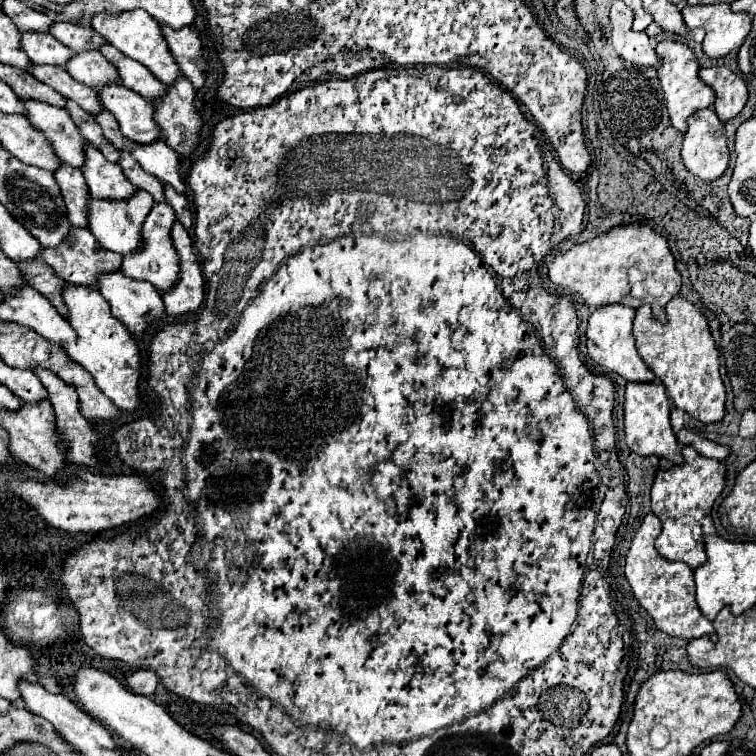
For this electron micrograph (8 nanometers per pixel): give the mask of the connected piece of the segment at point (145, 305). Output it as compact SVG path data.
M108 272L108 274L98 274L96 276L96 288L98 292L104 296L104 300L110 304L110 312L114 318L118 318L120 322L124 322L128 326L130 332L134 334L142 334L148 326L148 318L150 322L158 320L160 316L164 316L164 306L162 306L162 298L158 294L158 290L150 284L150 282L142 282L136 278L128 278L120 272Z

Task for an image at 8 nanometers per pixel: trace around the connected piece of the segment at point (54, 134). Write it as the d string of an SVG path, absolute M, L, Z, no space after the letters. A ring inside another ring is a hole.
M22 100L28 122L46 136L52 150L62 162L82 166L82 142L86 142L64 108L54 108L38 100Z

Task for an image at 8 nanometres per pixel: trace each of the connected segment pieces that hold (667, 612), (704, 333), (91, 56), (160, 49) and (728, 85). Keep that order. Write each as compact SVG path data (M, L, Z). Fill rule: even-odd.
M648 514L644 522L640 524L638 532L634 534L632 546L626 554L626 580L632 586L632 592L640 606L652 616L654 624L658 630L666 632L668 636L692 640L700 636L714 636L714 626L704 614L700 612L696 600L694 600L694 580L692 580L692 570L686 564L672 562L662 558L656 548L654 540L660 534L660 520L654 514Z
M672 298L666 304L666 316L668 322L662 324L654 318L648 304L636 310L634 338L638 354L656 374L656 378L660 378L660 382L666 386L668 398L674 402L676 408L682 408L692 418L704 424L720 422L724 416L726 392L718 372L718 350L708 330L706 318L688 300L682 298Z
M88 50L88 52L78 52L74 54L64 68L68 74L72 74L78 82L98 88L98 82L118 82L116 68L98 52L98 50Z
M134 10L134 12L120 12L120 14L108 14L108 12L100 12L92 16L92 28L104 36L112 46L116 46L122 54L126 54L128 58L144 64L160 82L172 82L174 78L180 76L180 70L176 66L176 62L172 62L168 44L160 32L160 24L150 18L150 14L146 14L144 10Z
M726 66L700 68L698 76L704 84L708 84L716 92L714 110L722 122L728 122L730 118L740 114L740 110L748 100L748 90L740 76L736 76Z

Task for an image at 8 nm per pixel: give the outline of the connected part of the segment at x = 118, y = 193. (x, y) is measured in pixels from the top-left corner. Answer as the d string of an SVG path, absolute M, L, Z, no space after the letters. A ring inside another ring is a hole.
M84 144L84 166L80 170L94 198L122 200L130 198L130 194L134 194L136 190L122 174L122 168L108 162L102 152L96 150L92 144Z

